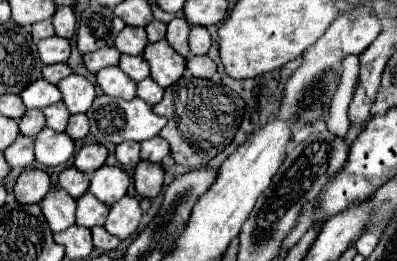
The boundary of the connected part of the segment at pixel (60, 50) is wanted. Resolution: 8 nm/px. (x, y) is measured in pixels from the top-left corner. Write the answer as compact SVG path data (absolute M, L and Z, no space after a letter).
M51 36L51 38L43 38L39 44L39 56L45 64L57 64L57 62L67 62L69 54L71 54L71 44L67 38L59 38L59 36Z

